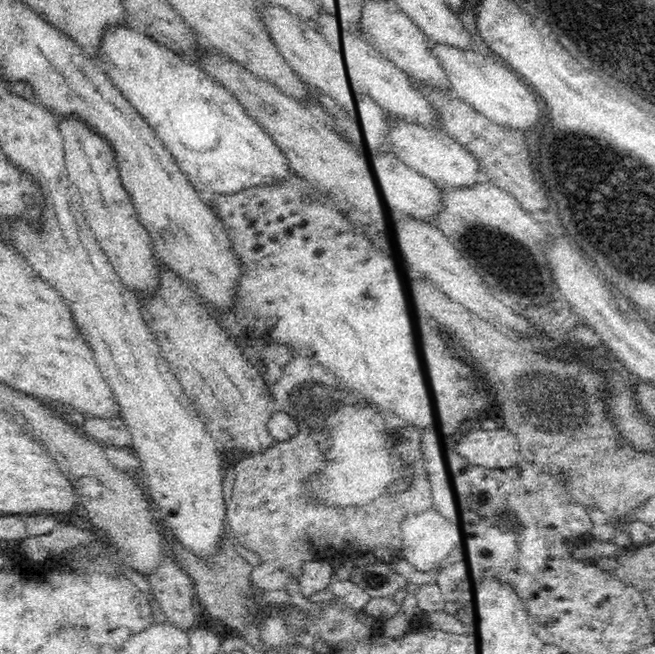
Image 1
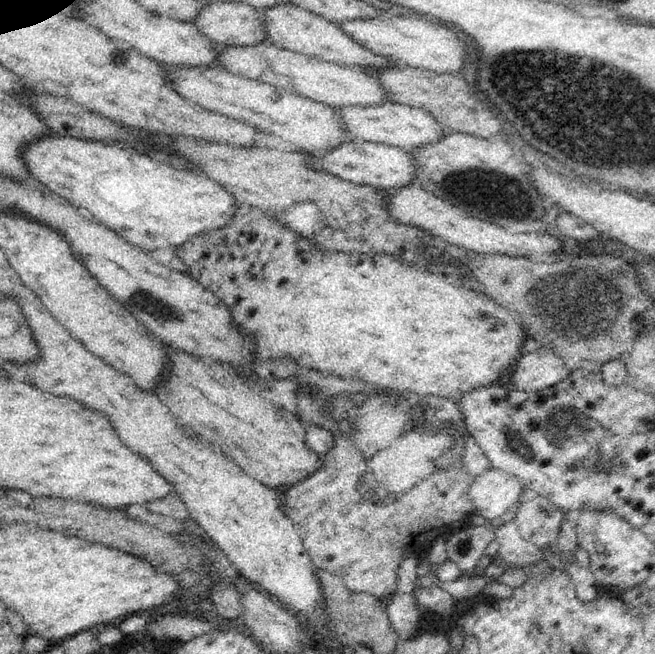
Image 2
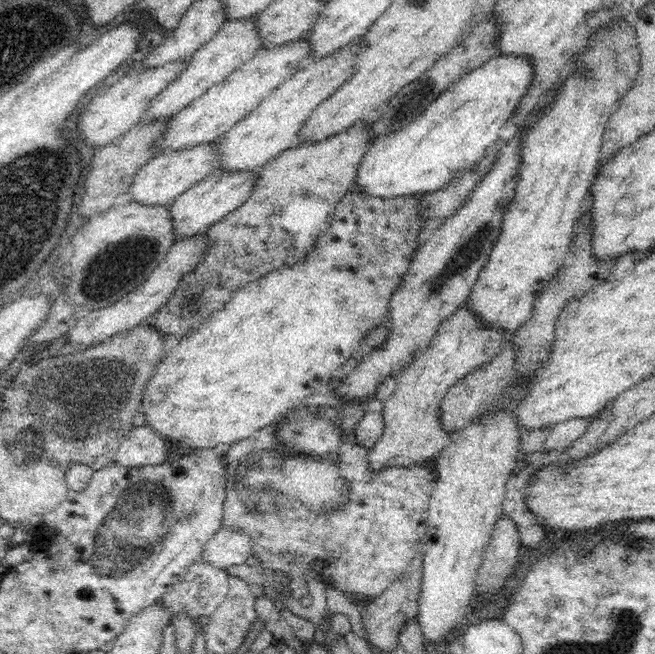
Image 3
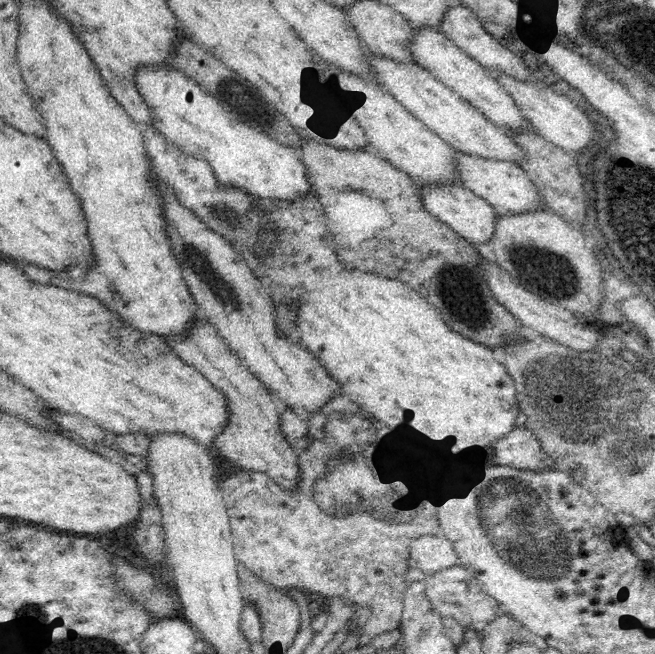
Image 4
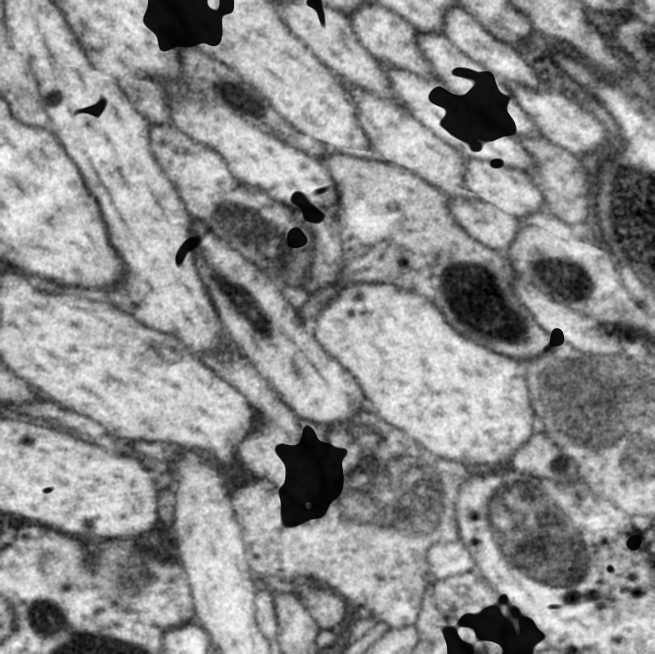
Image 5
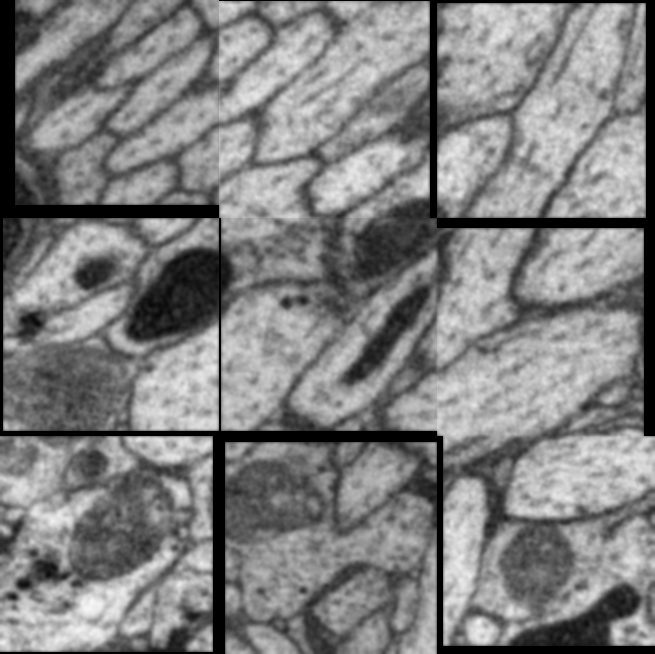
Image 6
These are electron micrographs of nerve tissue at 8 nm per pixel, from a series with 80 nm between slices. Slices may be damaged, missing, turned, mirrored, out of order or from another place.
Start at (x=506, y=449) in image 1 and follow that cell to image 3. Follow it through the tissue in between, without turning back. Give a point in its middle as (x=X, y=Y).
(x=142, y=446)

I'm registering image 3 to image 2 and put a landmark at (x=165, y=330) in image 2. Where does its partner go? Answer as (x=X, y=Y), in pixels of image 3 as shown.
(x=478, y=269)

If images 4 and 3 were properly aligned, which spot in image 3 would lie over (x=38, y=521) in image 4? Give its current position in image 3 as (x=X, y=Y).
(x=616, y=521)

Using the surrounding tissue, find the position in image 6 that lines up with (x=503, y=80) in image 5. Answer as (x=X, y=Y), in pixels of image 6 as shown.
(x=154, y=70)

